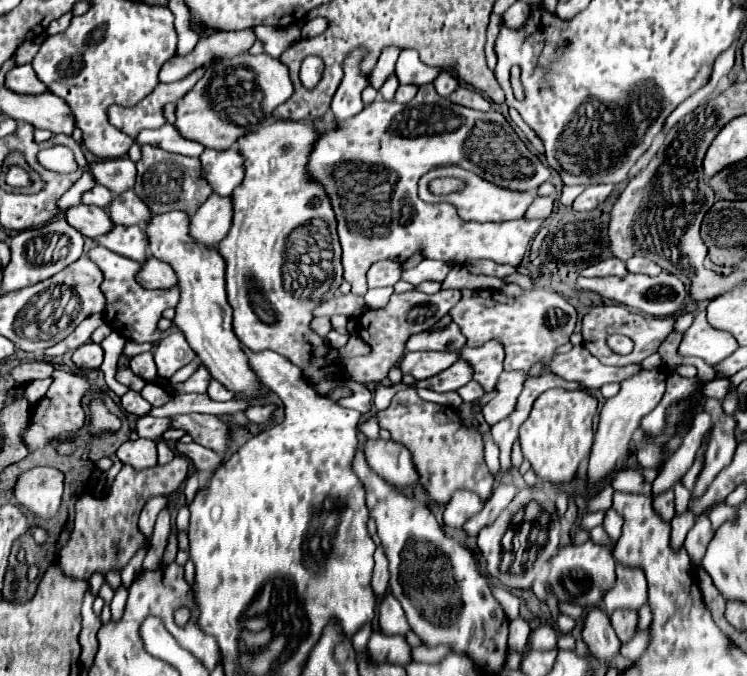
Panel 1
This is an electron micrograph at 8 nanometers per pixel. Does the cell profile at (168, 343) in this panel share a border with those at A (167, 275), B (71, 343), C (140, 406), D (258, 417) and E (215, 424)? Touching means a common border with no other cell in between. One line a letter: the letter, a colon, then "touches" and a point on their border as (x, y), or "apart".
A: apart
B: apart
C: apart
D: apart
E: apart

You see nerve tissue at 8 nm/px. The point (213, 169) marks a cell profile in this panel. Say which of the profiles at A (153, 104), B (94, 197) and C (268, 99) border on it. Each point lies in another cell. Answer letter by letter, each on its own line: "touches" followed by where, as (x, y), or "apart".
A: apart
B: apart
C: touches (221, 149)

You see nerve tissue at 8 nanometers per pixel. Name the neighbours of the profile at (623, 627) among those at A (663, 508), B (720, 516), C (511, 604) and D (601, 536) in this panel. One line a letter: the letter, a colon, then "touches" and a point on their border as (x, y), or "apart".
A: apart
B: apart
C: apart
D: apart

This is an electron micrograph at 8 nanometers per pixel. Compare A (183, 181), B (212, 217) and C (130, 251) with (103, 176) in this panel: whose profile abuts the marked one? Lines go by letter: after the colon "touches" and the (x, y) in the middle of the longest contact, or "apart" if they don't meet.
A: touches (135, 175)
B: apart
C: apart

